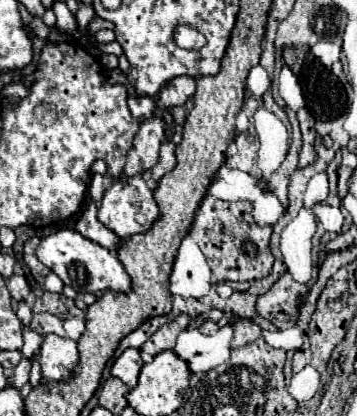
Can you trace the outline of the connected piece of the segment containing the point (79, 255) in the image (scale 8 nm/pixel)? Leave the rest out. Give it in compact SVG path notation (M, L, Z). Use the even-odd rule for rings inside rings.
M59 229L57 233L41 239L39 247L37 247L37 259L47 265L65 285L73 287L77 293L81 291L89 291L89 293L97 293L97 291L129 291L129 275L125 273L123 265L119 263L119 259L105 247L85 239L81 233L73 231L73 229Z

